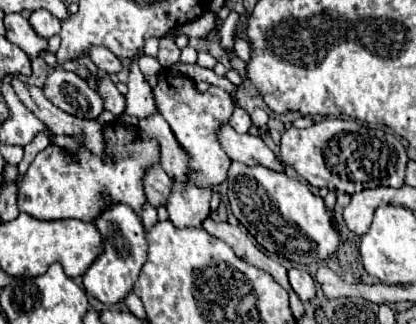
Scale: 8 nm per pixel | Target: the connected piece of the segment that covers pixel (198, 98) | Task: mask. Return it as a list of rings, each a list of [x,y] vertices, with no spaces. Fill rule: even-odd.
[[[161,69],[157,85],[151,89],[151,95],[157,111],[169,123],[181,149],[189,155],[189,179],[185,183],[173,181],[171,195],[167,199],[169,219],[177,227],[199,227],[201,221],[211,211],[209,201],[213,195],[213,187],[221,185],[227,179],[231,159],[227,157],[219,141],[219,129],[229,121],[237,103],[229,93],[225,93],[221,87],[215,85],[209,85],[205,93],[199,93],[191,77],[173,73],[171,69]]]

